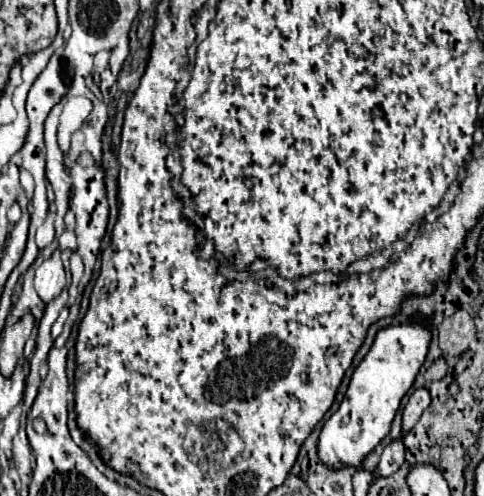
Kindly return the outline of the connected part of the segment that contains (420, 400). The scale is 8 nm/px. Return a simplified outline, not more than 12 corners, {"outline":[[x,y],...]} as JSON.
{"outline":[[416,388],[410,396],[404,416],[404,430],[418,422],[430,406],[428,388]]}

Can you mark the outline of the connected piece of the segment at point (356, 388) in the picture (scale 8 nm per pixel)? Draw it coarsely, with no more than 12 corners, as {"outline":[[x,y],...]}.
{"outline":[[388,326],[320,432],[326,468],[360,466],[392,426],[430,330]]}

